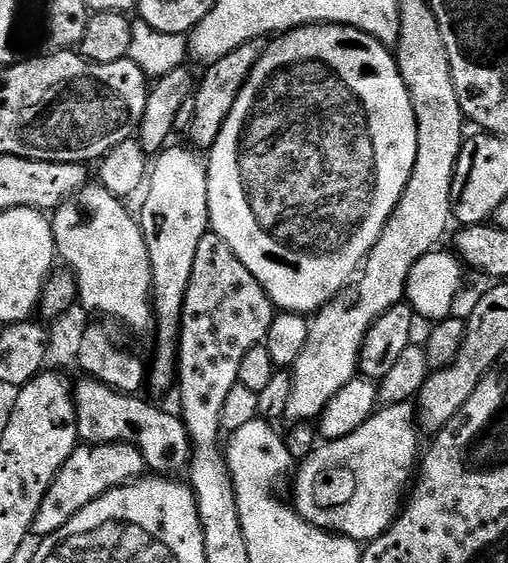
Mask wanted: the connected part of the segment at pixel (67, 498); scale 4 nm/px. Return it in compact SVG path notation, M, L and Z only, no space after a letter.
M79 444L78 448L72 451L72 455L68 455L68 463L64 463L64 467L60 467L56 479L52 479L43 501L40 502L40 511L36 511L34 520L33 536L41 539L60 531L60 527L64 527L64 523L68 523L68 519L72 519L72 515L84 511L84 507L88 507L88 503L100 499L100 495L104 495L108 491L139 480L146 472L144 455L140 455L140 451L133 445Z

